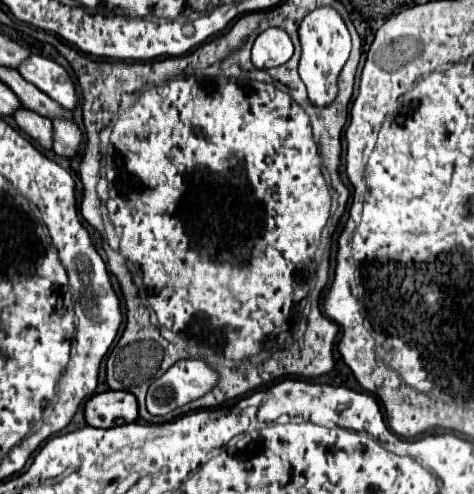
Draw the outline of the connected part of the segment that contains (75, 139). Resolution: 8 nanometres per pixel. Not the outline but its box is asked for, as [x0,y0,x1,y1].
[53,120,83,158]

